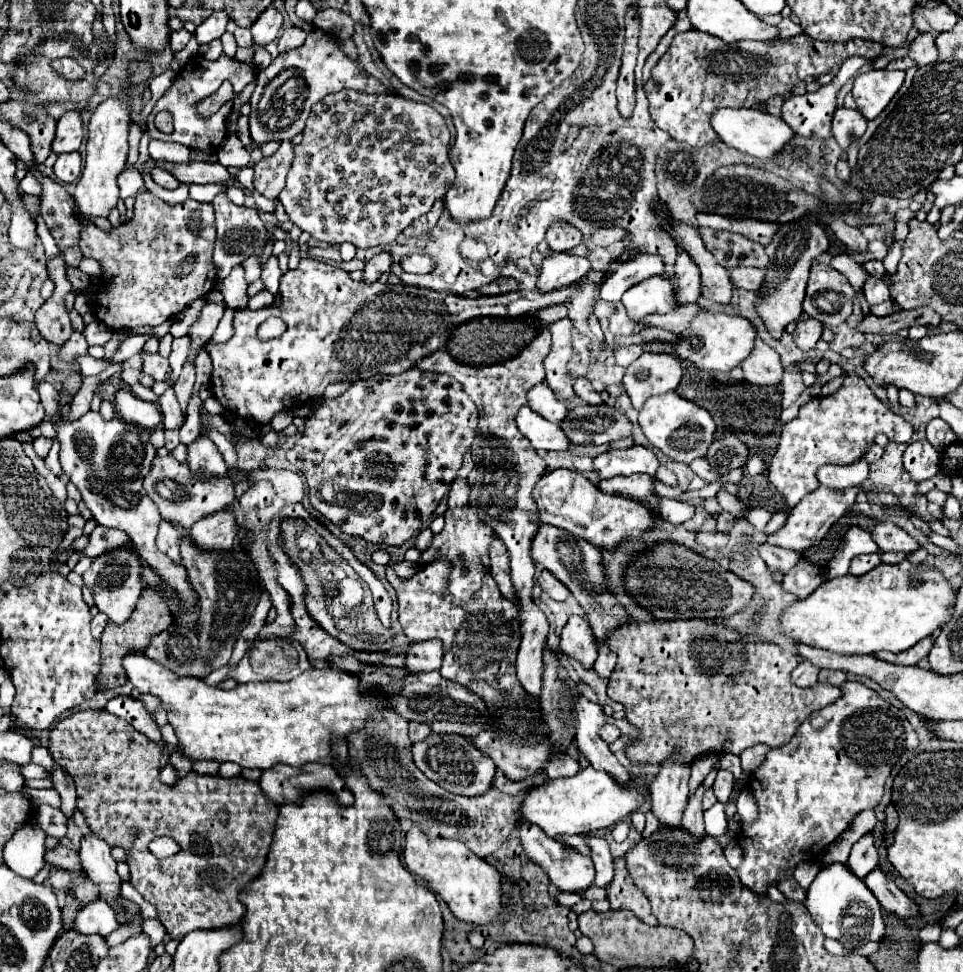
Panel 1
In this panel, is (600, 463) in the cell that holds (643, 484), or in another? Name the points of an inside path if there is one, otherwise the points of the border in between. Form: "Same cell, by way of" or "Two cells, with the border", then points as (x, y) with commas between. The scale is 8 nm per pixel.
Two cells, with the border (601, 479), (608, 479), (615, 476), (628, 477), (633, 474), (648, 474), (650, 476), (655, 476)

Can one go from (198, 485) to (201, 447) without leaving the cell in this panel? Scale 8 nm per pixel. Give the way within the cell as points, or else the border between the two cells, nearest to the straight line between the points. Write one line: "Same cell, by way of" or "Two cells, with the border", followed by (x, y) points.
Two cells, with the border (186, 462), (190, 465), (190, 468), (193, 469), (195, 473), (201, 473), (201, 475), (225, 476), (227, 474), (230, 474)

